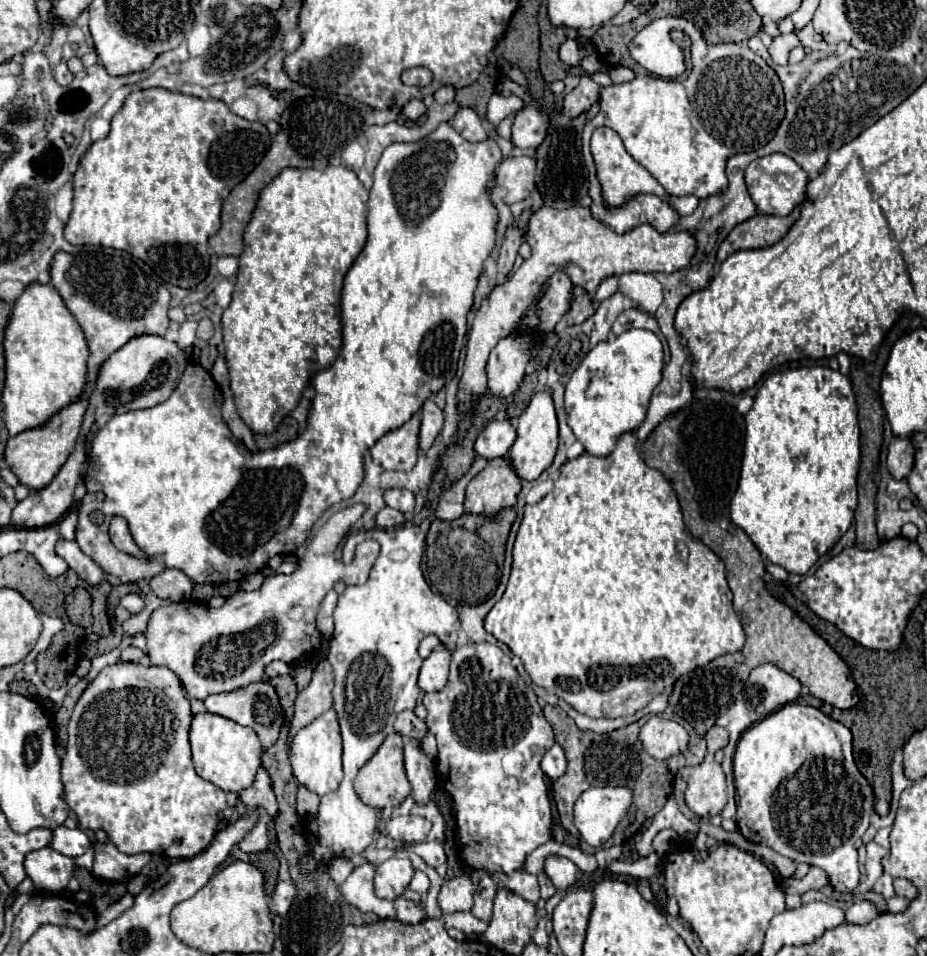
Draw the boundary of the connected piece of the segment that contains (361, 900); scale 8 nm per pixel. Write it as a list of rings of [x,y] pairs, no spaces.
[[[363,863],[361,867],[357,867],[347,881],[341,885],[341,895],[343,899],[361,909],[363,913],[375,913],[379,919],[395,919],[395,907],[393,901],[387,899],[379,899],[373,891],[373,877],[375,877],[375,869],[371,863]]]

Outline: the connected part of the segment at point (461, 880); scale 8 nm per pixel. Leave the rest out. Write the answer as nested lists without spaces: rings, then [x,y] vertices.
[[[467,875],[455,877],[451,881],[447,881],[441,887],[439,893],[439,907],[443,909],[443,913],[453,913],[453,911],[469,911],[473,905],[473,895],[477,891],[477,885],[471,883],[471,879]]]

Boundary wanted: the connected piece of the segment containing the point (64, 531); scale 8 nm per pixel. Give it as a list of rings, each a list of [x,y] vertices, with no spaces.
[[[69,513],[59,521],[59,531],[65,541],[75,539],[75,527],[77,527],[77,513]]]

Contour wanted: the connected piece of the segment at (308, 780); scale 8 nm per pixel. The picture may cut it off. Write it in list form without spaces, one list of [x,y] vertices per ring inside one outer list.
[[[331,709],[317,717],[313,723],[307,727],[299,729],[297,735],[291,741],[291,765],[293,765],[293,775],[295,779],[305,785],[309,791],[321,795],[327,795],[337,789],[343,777],[343,767],[341,767],[341,733],[339,733],[339,721],[337,713]]]

